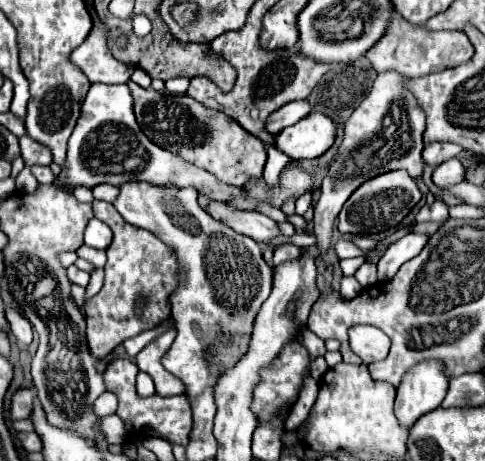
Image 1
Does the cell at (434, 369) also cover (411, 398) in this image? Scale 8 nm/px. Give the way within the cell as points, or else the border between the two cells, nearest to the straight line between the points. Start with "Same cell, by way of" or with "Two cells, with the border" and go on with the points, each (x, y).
Same cell, by way of (417, 385)

